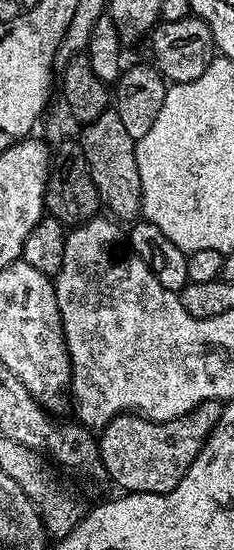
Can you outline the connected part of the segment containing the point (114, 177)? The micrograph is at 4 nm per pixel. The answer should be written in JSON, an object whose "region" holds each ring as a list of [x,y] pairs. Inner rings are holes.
{"region":[[[110,107],[99,115],[99,119],[88,122],[79,136],[83,155],[87,155],[87,167],[91,183],[99,195],[102,206],[114,213],[114,218],[129,223],[141,213],[141,184],[139,183],[139,163],[137,162],[137,143],[127,135],[119,119],[116,108]]]}

